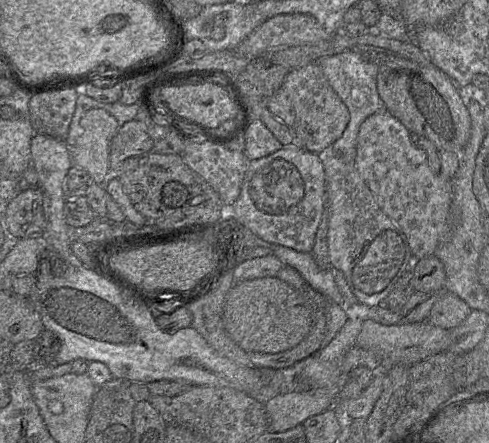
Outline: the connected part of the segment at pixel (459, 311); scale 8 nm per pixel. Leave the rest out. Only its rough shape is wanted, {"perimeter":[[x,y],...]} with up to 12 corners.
{"perimeter":[[447,291],[433,305],[426,321],[450,330],[471,310]]}

